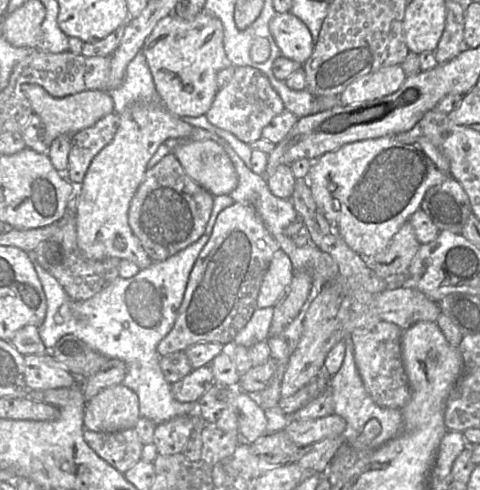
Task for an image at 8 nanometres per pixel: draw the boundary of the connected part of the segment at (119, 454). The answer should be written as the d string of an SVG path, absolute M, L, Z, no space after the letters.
M84 428L83 437L99 457L122 474L140 460L144 447L134 428L111 433Z

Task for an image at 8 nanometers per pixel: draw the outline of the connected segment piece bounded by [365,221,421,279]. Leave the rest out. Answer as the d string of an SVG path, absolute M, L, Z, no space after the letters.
M406 221L383 252L365 258L365 261L367 266L383 279L395 274L406 274L420 245L412 225Z

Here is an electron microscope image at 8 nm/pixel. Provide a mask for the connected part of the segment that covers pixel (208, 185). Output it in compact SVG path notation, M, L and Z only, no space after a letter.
M212 140L194 141L177 146L172 153L185 173L213 196L229 195L238 185L238 176L225 150Z

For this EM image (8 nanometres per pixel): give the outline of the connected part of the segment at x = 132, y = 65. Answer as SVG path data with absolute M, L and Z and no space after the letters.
M143 52L128 64L122 85L108 92L113 100L114 112L122 113L136 102L158 103L153 77Z

